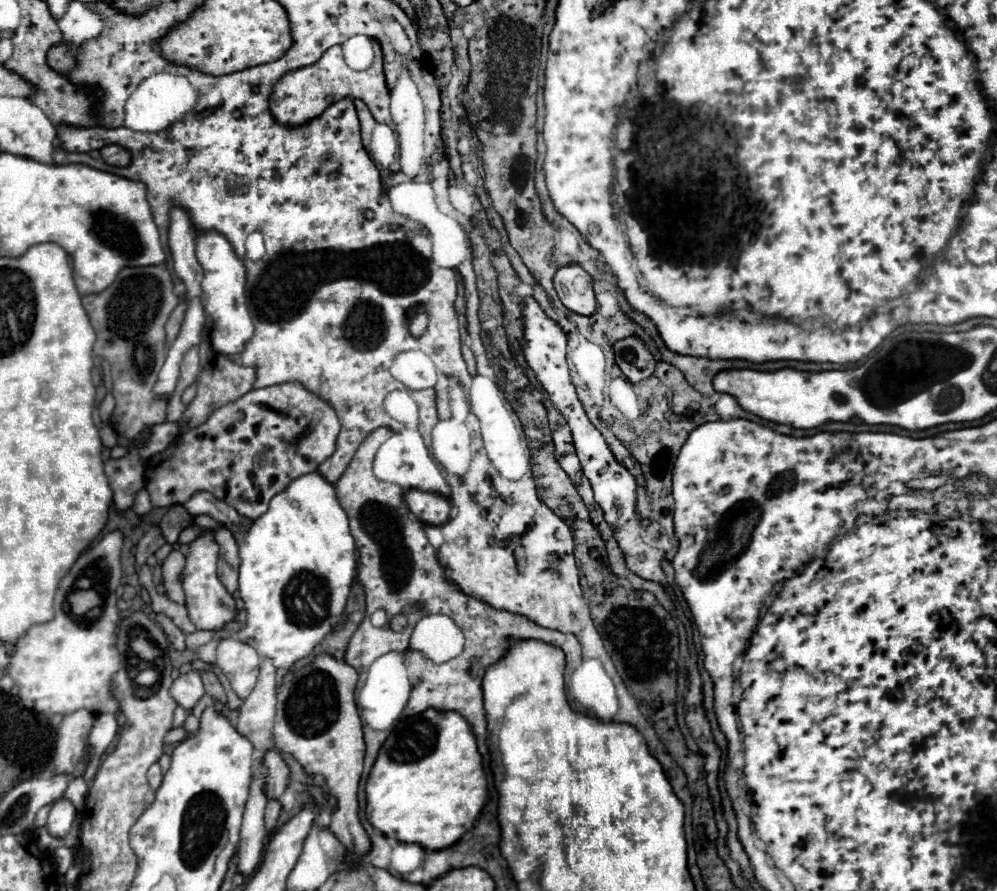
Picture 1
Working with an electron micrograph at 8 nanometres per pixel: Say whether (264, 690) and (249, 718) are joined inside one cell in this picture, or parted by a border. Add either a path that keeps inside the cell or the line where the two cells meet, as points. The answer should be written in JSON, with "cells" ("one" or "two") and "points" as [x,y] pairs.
{"cells":"one","points":[[262,707]]}

